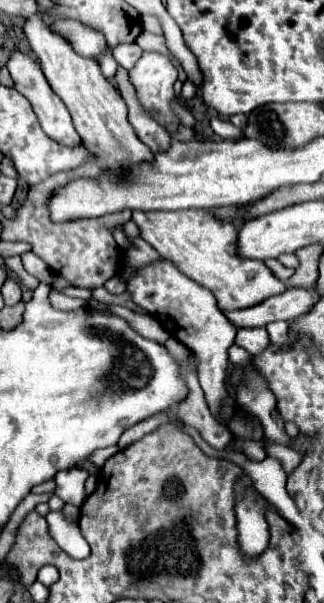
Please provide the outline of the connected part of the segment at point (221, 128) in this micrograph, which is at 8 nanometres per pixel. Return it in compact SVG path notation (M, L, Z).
M218 117L210 119L210 127L214 129L216 135L220 135L222 139L240 139L242 131L238 127L234 127L230 121L222 121Z

